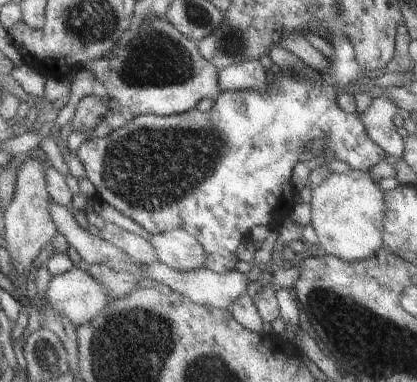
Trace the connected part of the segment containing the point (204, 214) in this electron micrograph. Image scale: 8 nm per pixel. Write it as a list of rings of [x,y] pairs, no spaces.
[[[330,33],[329,41],[330,56],[325,58],[325,69],[318,72],[317,79],[313,81],[310,77],[305,77],[301,70],[290,71],[288,68],[282,68],[272,78],[272,82],[268,82],[263,91],[254,91],[251,89],[228,89],[220,91],[217,98],[214,99],[214,104],[210,110],[199,112],[196,109],[188,110],[186,113],[179,113],[169,116],[157,115],[137,115],[135,118],[129,119],[124,126],[111,130],[104,138],[88,138],[83,141],[74,152],[75,158],[80,161],[84,169],[84,177],[94,187],[96,201],[109,205],[113,210],[116,210],[121,216],[127,217],[131,222],[138,224],[143,230],[146,230],[151,236],[157,233],[164,233],[173,229],[184,230],[190,234],[205,253],[205,262],[203,268],[209,269],[216,273],[224,273],[230,271],[237,264],[237,258],[234,252],[238,244],[249,240],[249,231],[252,227],[262,225],[275,230],[282,224],[291,211],[291,208],[296,204],[296,192],[290,184],[291,169],[297,160],[310,157],[308,152],[309,145],[312,140],[322,140],[326,148],[326,155],[333,156],[334,159],[346,162],[350,169],[356,171],[368,171],[370,168],[381,164],[386,155],[384,152],[375,146],[364,131],[364,126],[356,113],[346,114],[338,108],[336,104],[337,91],[343,87],[351,85],[353,81],[362,79],[367,76],[367,73],[355,62],[353,56],[353,47],[349,39],[345,35],[339,33]]]

